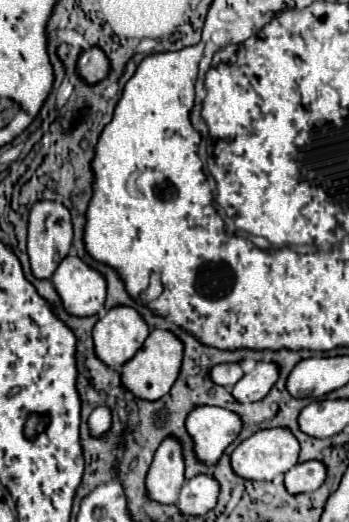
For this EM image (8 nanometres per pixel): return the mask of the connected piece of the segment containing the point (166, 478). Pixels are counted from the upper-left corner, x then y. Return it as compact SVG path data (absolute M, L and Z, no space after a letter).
M166 438L156 450L154 462L146 474L146 494L158 504L176 504L184 484L184 460L180 444Z

